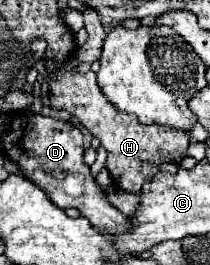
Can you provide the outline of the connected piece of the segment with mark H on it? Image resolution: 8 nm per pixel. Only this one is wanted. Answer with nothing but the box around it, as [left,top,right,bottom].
[49,50,188,190]

